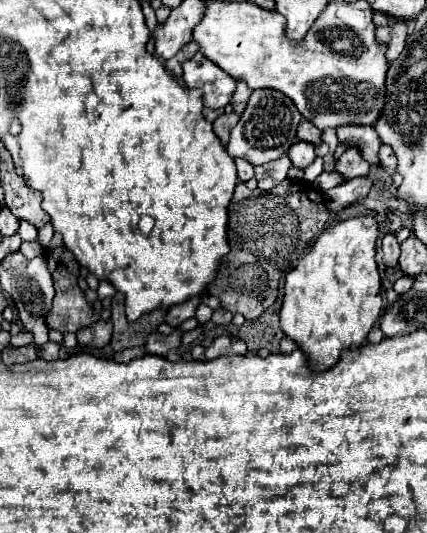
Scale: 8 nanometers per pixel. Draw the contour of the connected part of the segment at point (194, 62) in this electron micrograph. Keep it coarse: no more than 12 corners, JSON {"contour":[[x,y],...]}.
{"contour":[[197,52],[183,64],[203,106],[225,108],[235,80]]}

